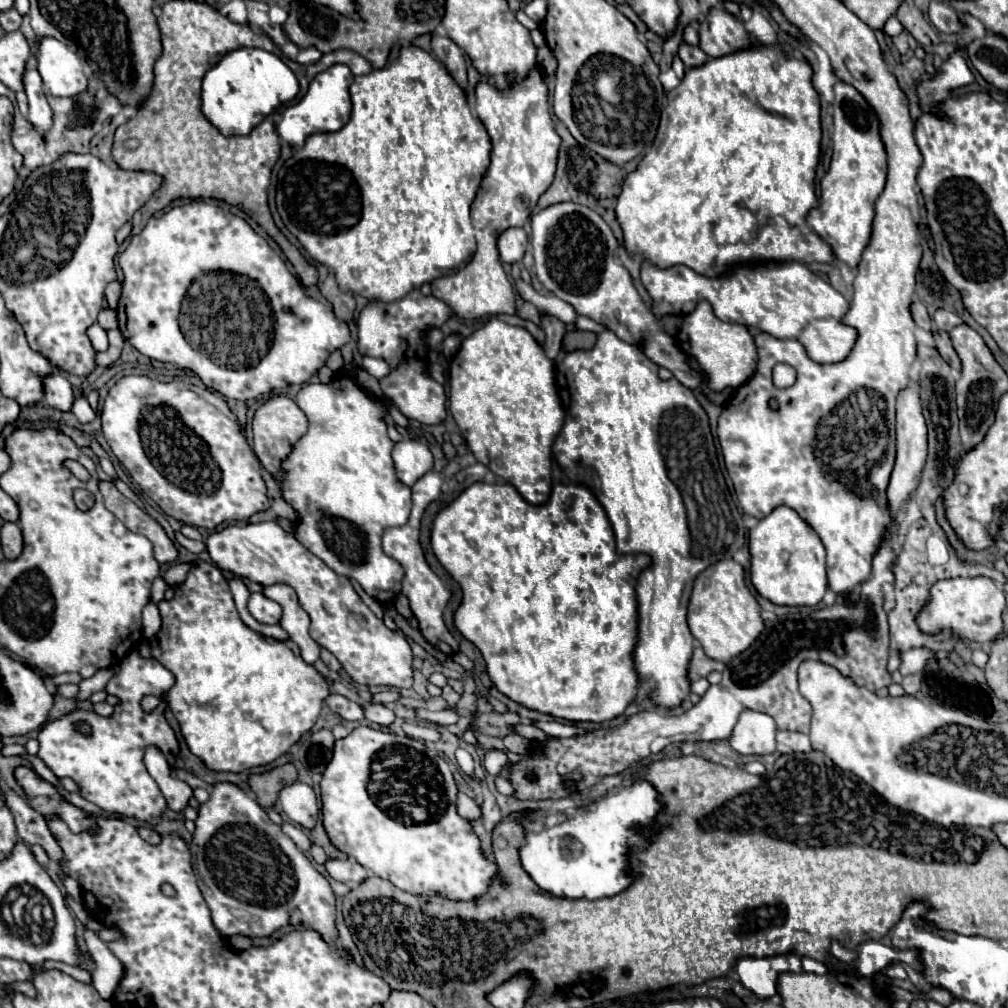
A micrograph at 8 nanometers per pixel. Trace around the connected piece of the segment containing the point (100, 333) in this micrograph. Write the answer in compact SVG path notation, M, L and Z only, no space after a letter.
M99 324L89 326L87 336L89 336L89 340L91 340L91 344L93 344L93 348L97 352L105 352L107 350L107 332Z

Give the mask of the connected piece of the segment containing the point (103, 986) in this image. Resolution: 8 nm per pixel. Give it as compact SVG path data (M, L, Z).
M85 930L85 940L97 962L95 972L91 972L93 986L103 998L111 1000L115 994L115 988L123 976L123 964L113 956L113 952L107 948L107 944L103 940L99 940L99 936L93 930Z

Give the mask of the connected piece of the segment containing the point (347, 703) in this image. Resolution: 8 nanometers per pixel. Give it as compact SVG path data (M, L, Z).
M331 694L331 696L325 700L325 704L327 704L335 714L339 714L339 716L345 718L345 720L363 720L363 718L365 718L361 706L355 704L355 702L351 702L351 700L347 700L345 696Z

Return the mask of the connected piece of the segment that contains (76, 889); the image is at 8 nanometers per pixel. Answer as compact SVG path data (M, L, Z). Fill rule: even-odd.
M64 875L62 877L63 885L65 886L69 895L77 902L83 900L83 892L79 883L70 876Z

